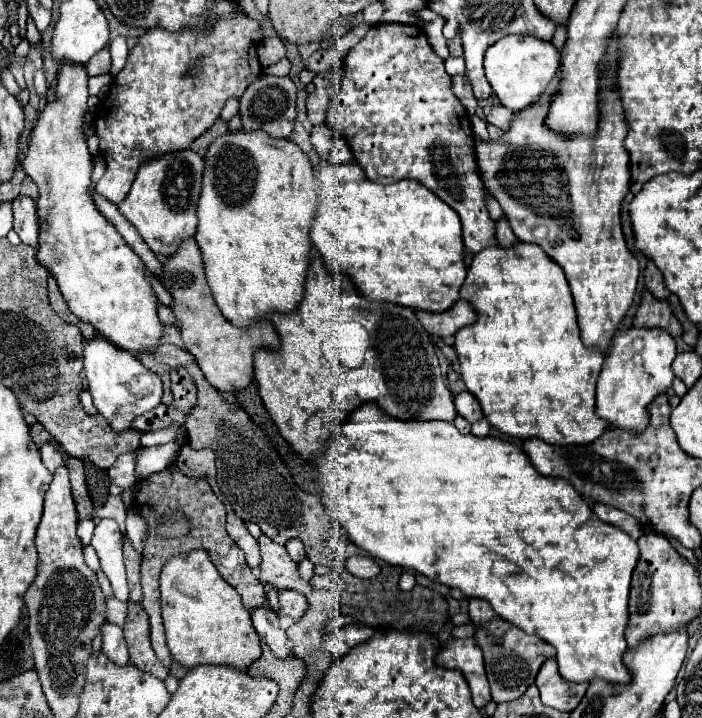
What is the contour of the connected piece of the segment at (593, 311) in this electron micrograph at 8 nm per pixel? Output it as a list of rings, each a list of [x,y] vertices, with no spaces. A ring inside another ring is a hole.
[[[601,80],[601,118],[599,130],[589,138],[573,138],[565,140],[563,136],[553,136],[545,126],[545,110],[549,100],[541,100],[535,106],[529,106],[521,112],[513,114],[511,130],[505,132],[497,142],[477,140],[475,156],[485,180],[487,190],[497,198],[503,212],[513,226],[513,232],[519,240],[541,246],[565,272],[577,316],[581,338],[587,348],[597,348],[607,354],[613,342],[613,336],[621,330],[621,322],[625,320],[637,290],[639,278],[639,262],[627,250],[621,232],[621,200],[629,192],[629,154],[623,148],[623,138],[627,136],[627,126],[623,118],[623,106],[617,94],[609,94],[611,84]]]

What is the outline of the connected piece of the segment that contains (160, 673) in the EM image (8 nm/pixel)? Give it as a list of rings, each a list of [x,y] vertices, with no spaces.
[[[127,602],[129,610],[127,610],[127,618],[125,618],[125,640],[129,646],[129,660],[131,664],[137,664],[137,668],[141,668],[143,672],[151,672],[153,676],[165,680],[165,676],[169,674],[169,670],[157,660],[153,648],[151,648],[151,640],[149,640],[149,618],[143,610],[141,604],[137,602]]]

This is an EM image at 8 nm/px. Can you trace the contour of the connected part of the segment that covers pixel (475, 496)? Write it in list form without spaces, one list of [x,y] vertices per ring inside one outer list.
[[[363,404],[357,410],[353,410],[347,420],[339,424],[339,432],[329,440],[325,452],[317,458],[317,474],[319,474],[319,488],[321,488],[321,504],[329,512],[335,526],[343,528],[349,536],[349,540],[365,550],[369,556],[375,556],[387,564],[411,568],[419,574],[425,574],[429,580],[441,582],[449,588],[459,588],[465,596],[483,598],[491,604],[491,608],[505,620],[509,620],[513,626],[521,628],[527,634],[537,634],[541,640],[549,642],[557,650],[557,662],[559,662],[559,674],[567,682],[591,682],[595,678],[601,678],[609,684],[629,684],[631,672],[627,670],[623,662],[623,654],[627,652],[625,642],[625,630],[629,624],[629,582],[631,572],[637,564],[637,542],[623,530],[601,522],[597,516],[593,516],[593,510],[587,506],[587,502],[577,494],[577,490],[553,476],[541,476],[533,464],[529,462],[529,456],[525,452],[501,438],[485,436],[477,438],[473,434],[461,434],[453,422],[441,422],[441,420],[399,420],[389,414],[385,414],[377,404]]]

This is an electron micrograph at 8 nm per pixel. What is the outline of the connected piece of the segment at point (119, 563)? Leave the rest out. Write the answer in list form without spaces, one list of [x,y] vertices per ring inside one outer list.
[[[99,520],[95,526],[91,546],[95,548],[95,552],[101,560],[101,570],[111,580],[115,598],[127,602],[129,600],[129,588],[127,588],[125,564],[123,564],[121,530],[119,530],[117,522],[115,520]]]

